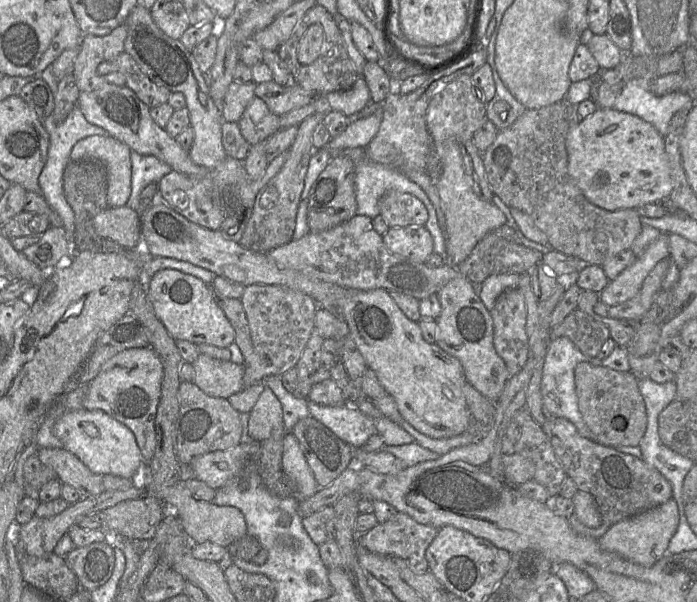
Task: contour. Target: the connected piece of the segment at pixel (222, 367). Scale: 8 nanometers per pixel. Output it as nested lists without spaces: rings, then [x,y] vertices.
[[[202,353],[191,365],[194,383],[208,396],[228,399],[243,390],[244,365]]]

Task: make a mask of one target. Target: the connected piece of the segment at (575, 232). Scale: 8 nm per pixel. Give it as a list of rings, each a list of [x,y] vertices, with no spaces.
[[[563,100],[540,109],[528,109],[510,126],[499,130],[494,142],[483,153],[487,181],[494,193],[509,208],[529,215],[548,238],[551,250],[576,257],[585,265],[601,266],[617,253],[630,249],[642,229],[637,209],[607,211],[589,202],[568,173],[566,137],[582,119],[577,106]]]

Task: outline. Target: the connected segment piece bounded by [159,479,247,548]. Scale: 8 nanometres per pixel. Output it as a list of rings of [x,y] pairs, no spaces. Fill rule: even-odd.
[[[180,479],[172,486],[161,489],[159,500],[165,505],[167,512],[174,512],[179,518],[191,543],[211,542],[228,548],[247,534],[245,518],[239,509],[194,499]]]

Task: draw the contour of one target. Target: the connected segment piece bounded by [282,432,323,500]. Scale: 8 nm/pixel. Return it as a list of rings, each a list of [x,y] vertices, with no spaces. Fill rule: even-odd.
[[[290,432],[283,439],[282,468],[295,483],[299,500],[307,499],[323,489],[319,488],[297,438]]]

